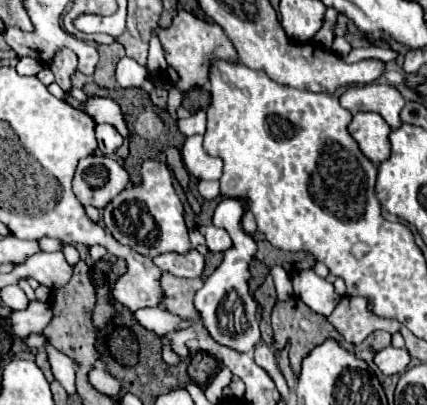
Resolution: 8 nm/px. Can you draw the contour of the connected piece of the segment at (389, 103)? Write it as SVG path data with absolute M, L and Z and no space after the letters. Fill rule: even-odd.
M364 84L350 86L344 94L340 94L340 104L352 114L358 112L376 112L380 114L392 128L400 126L400 110L404 108L402 94L390 84Z

